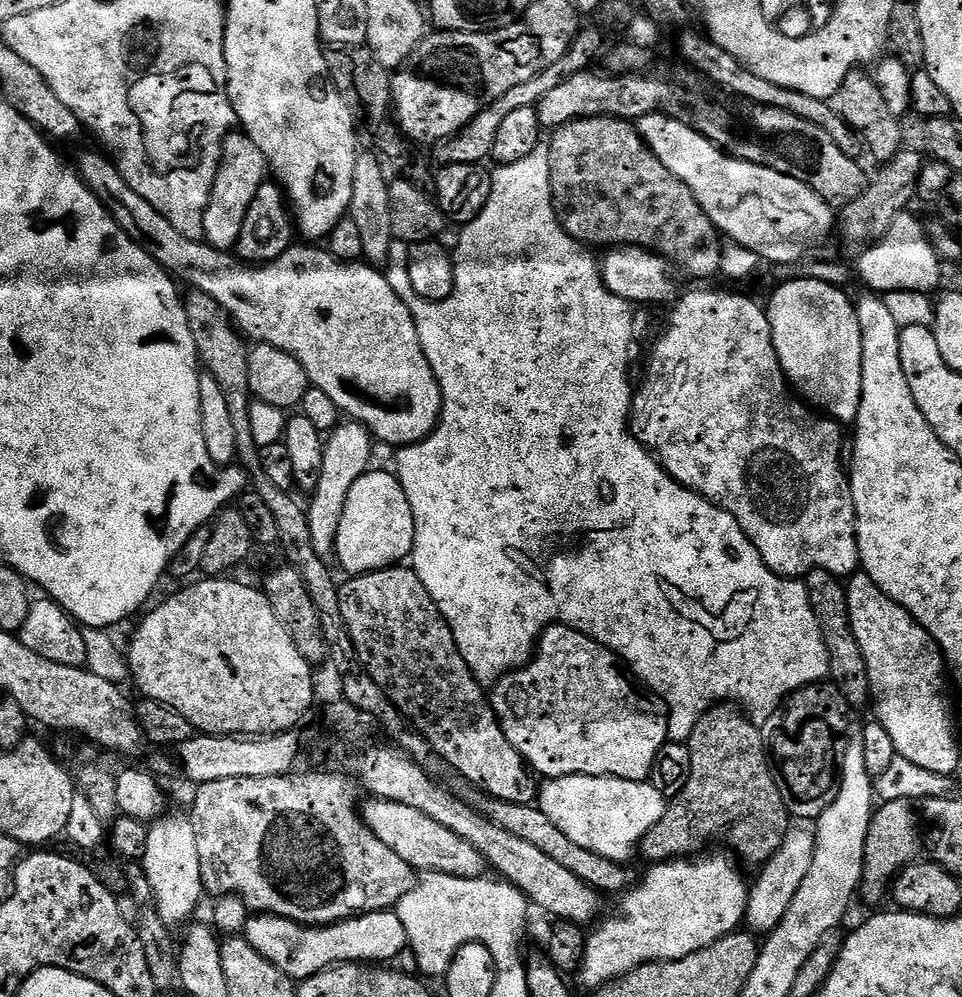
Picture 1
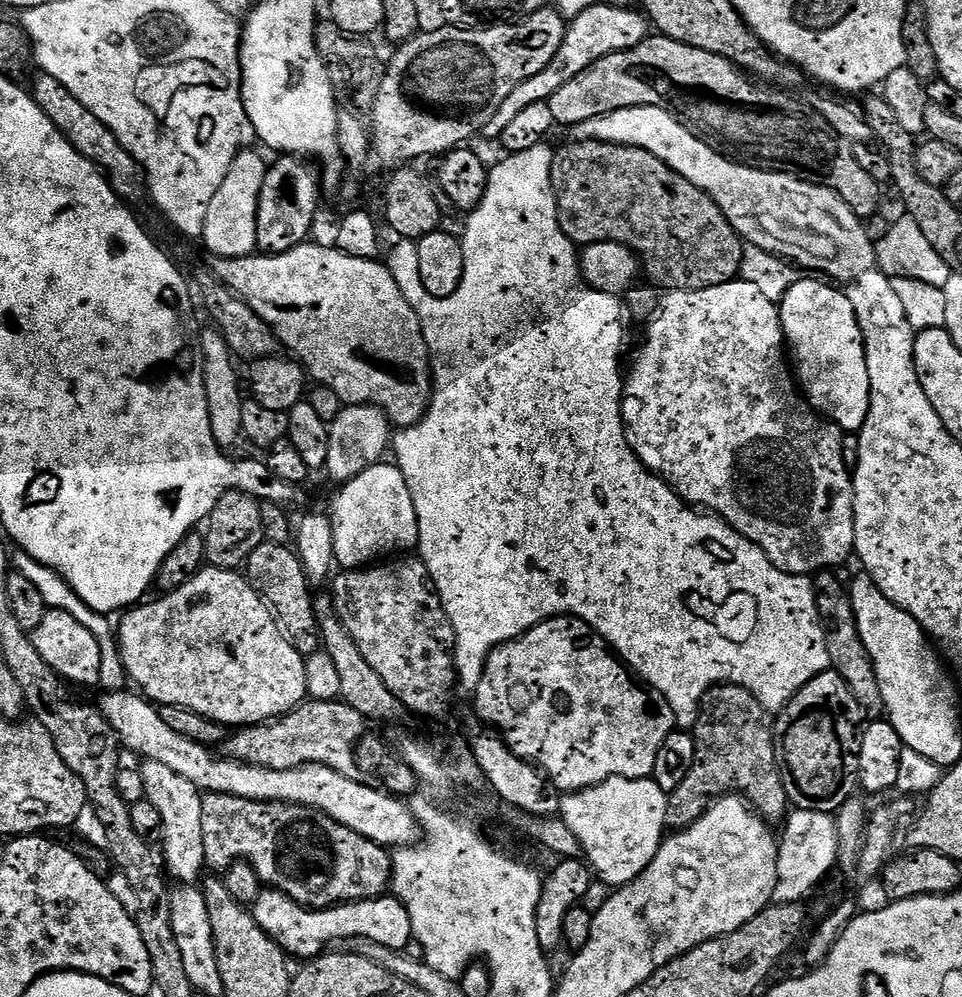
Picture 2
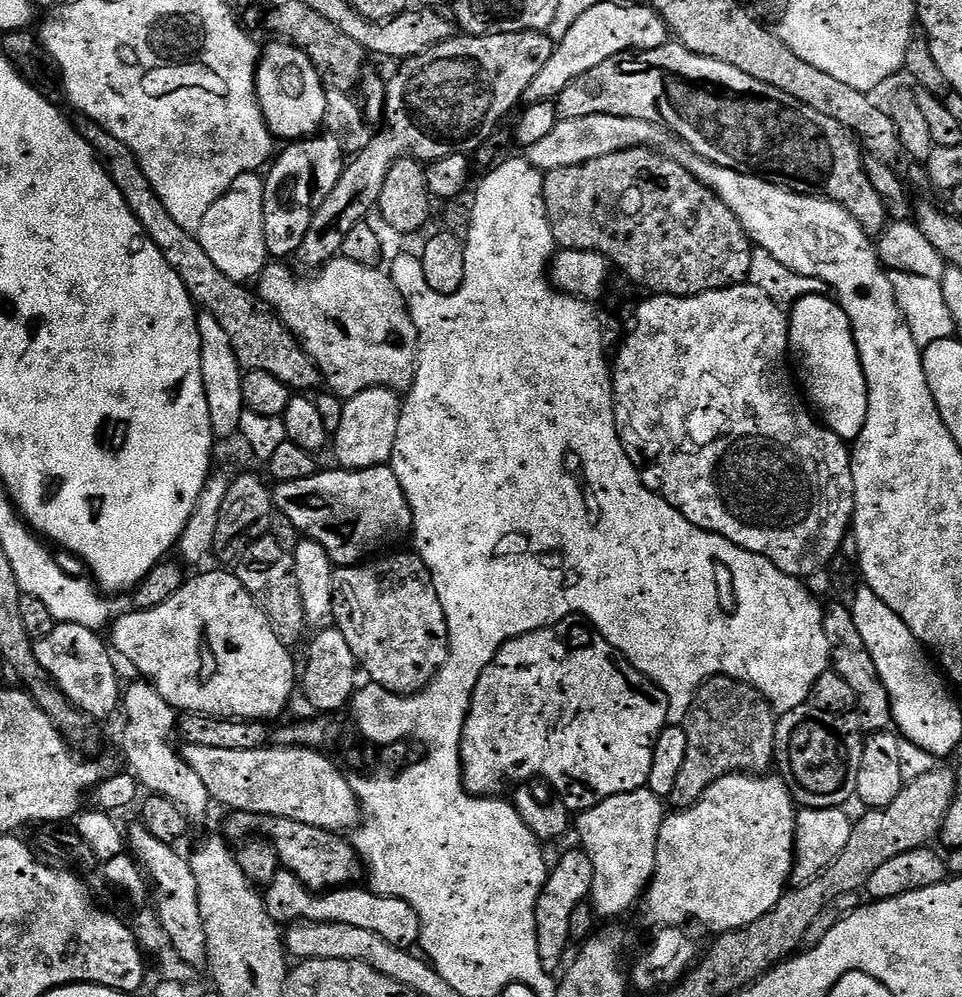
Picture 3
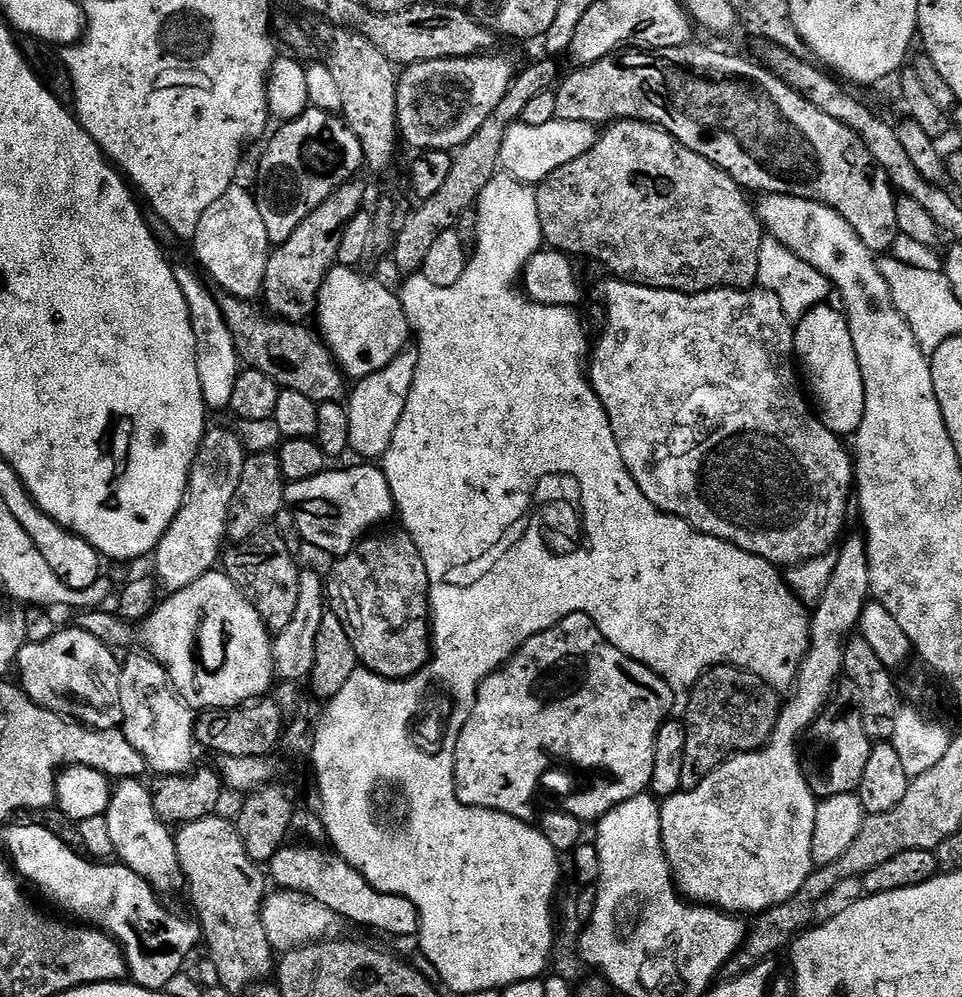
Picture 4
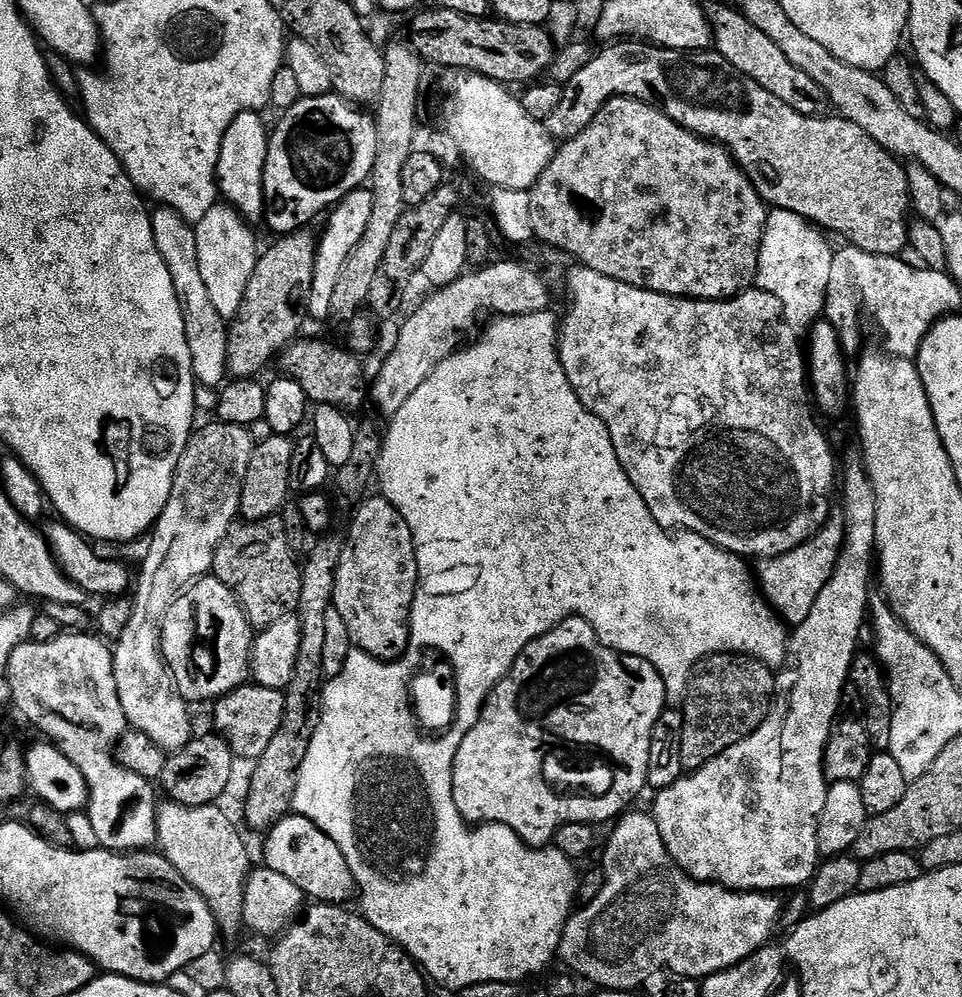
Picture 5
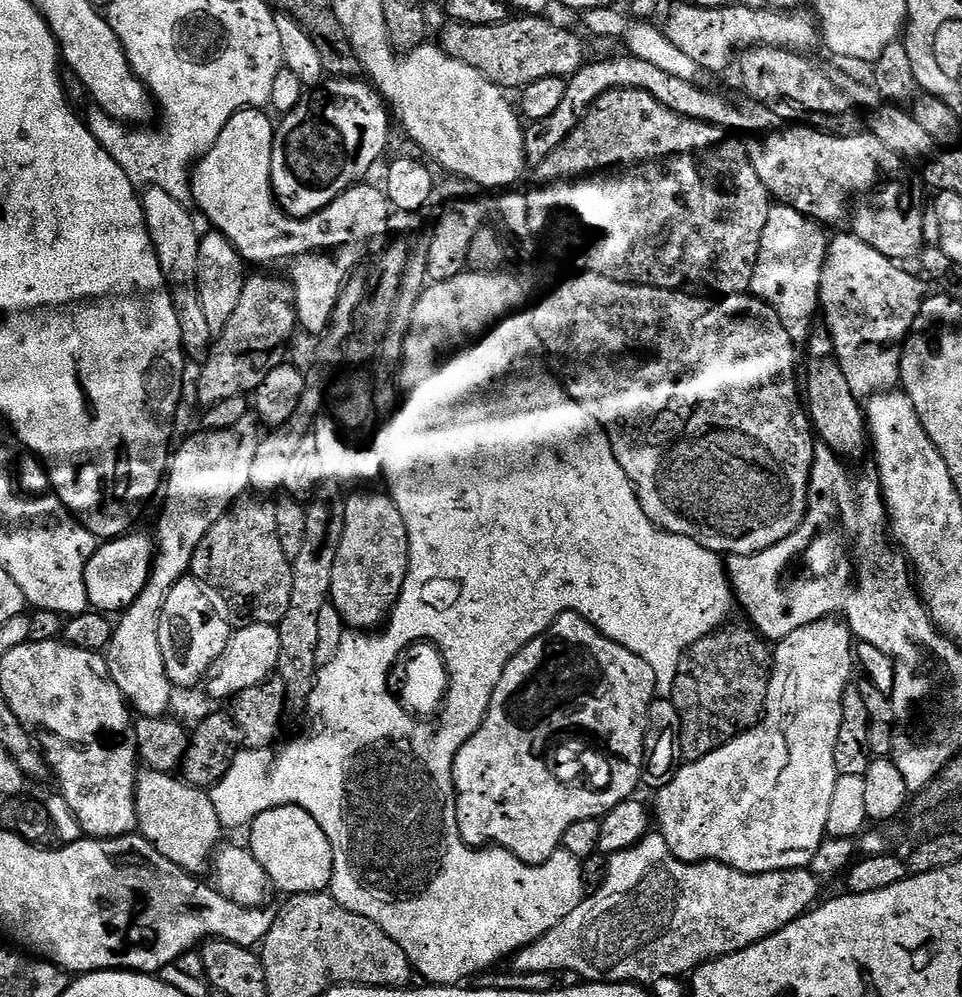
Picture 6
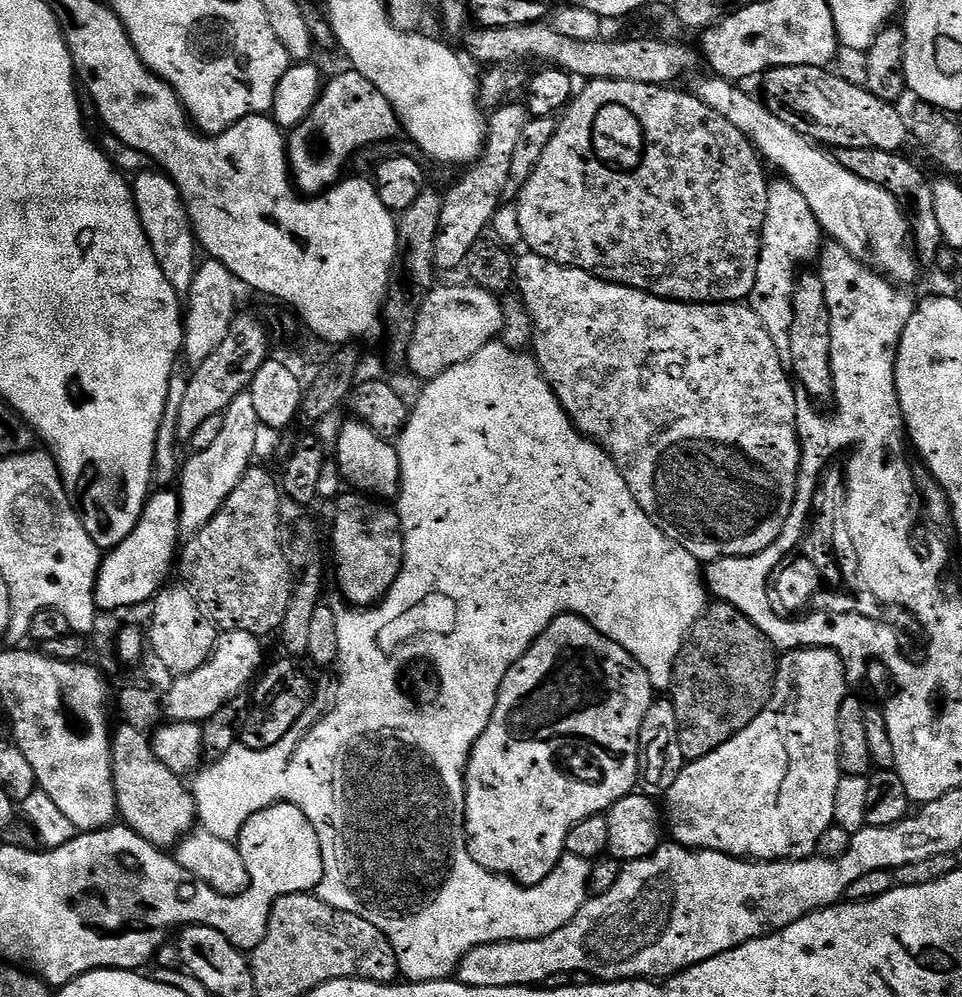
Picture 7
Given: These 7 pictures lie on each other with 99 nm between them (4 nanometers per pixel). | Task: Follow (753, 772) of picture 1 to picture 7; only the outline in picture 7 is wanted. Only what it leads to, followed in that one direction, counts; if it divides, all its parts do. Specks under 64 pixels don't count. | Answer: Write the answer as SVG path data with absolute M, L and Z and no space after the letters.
M723 602L713 603L704 609L698 622L692 627L688 640L682 646L682 650L676 659L674 674L672 675L672 687L670 699L678 714L678 746L682 746L682 754L685 761L691 762L706 758L718 746L730 742L758 714L762 714L764 707L772 700L772 691L776 688L776 669L778 667L778 652L772 643L733 606Z

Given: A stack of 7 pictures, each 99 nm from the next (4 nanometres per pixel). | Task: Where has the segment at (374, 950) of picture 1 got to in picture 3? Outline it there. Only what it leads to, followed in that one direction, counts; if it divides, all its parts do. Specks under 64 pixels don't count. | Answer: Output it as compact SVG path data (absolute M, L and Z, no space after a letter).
M278 870L266 888L266 907L270 918L280 926L287 926L297 920L342 922L346 926L358 926L361 930L374 930L378 938L399 948L411 949L419 941L418 914L414 914L414 910L405 900L393 896L379 896L364 886L352 887L341 886L321 893L313 892L293 872Z

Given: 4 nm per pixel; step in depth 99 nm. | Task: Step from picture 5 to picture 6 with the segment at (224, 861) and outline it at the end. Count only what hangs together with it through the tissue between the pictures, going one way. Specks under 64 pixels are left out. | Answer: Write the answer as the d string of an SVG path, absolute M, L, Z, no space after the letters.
M144 770L137 775L136 827L139 835L156 847L158 854L170 858L170 862L183 872L193 874L200 874L207 864L209 867L221 843L220 819L211 795L205 789L185 784L183 779L166 772Z

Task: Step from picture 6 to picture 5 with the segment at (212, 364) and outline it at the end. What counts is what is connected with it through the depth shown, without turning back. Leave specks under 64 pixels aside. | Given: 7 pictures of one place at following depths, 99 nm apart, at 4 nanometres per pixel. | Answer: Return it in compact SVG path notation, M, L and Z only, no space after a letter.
M301 230L281 235L277 244L261 251L256 257L254 274L250 274L250 282L246 282L246 294L242 294L242 306L236 319L231 321L226 358L228 359L227 375L237 380L251 380L259 377L260 371L268 363L275 361L280 353L301 335L300 327L306 321L306 301L312 288L314 266L316 265L316 245L318 243L311 231Z

